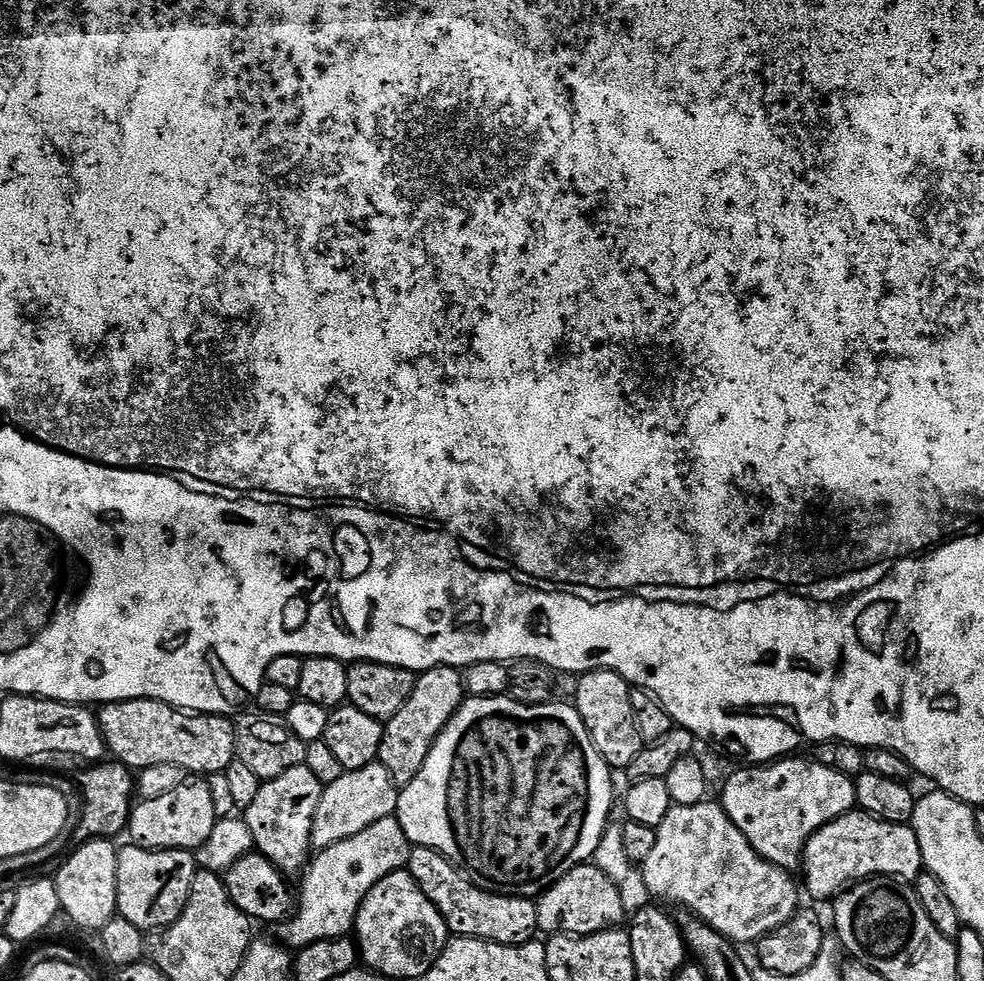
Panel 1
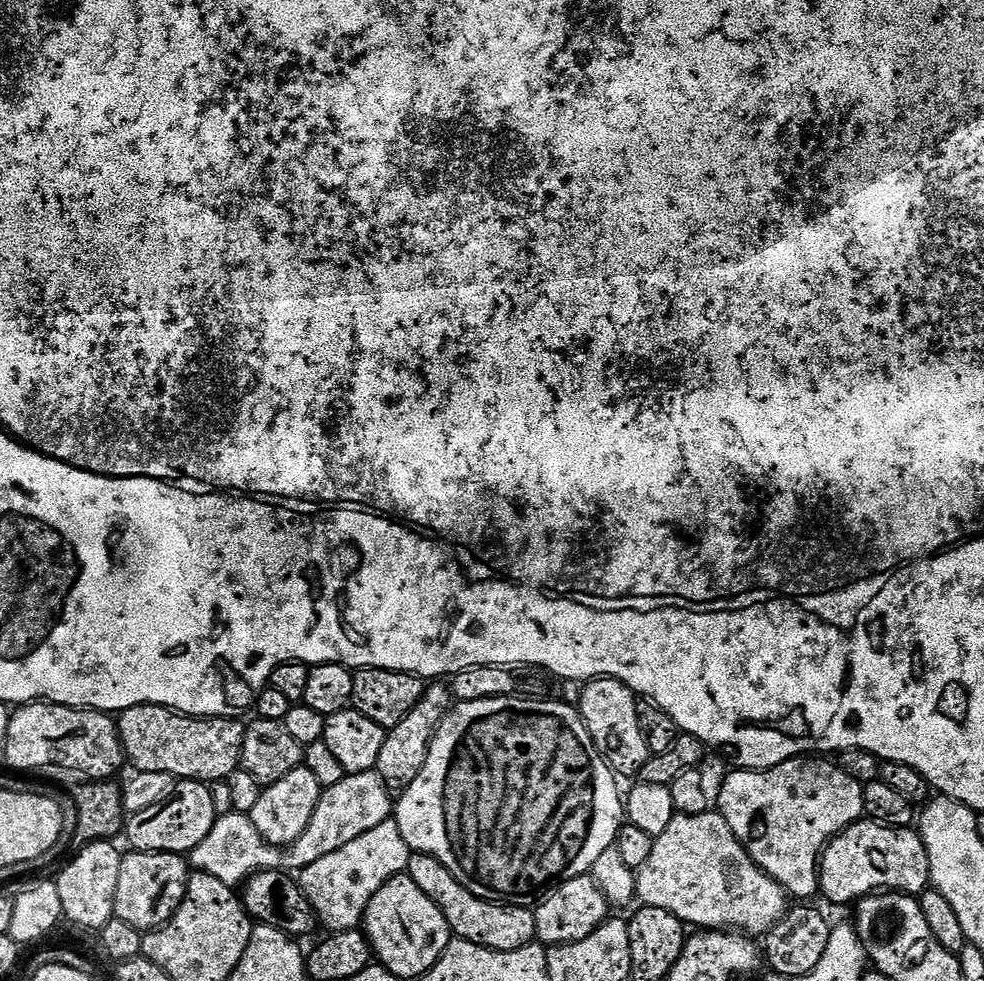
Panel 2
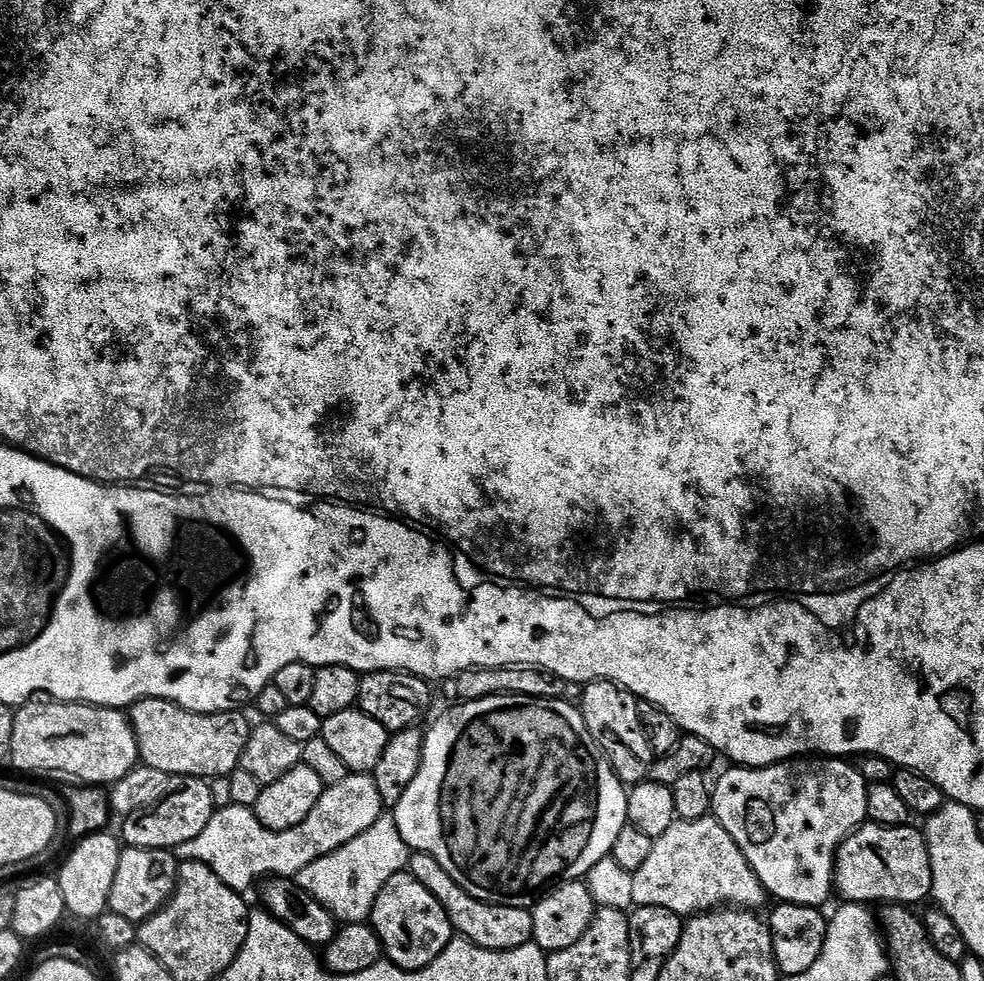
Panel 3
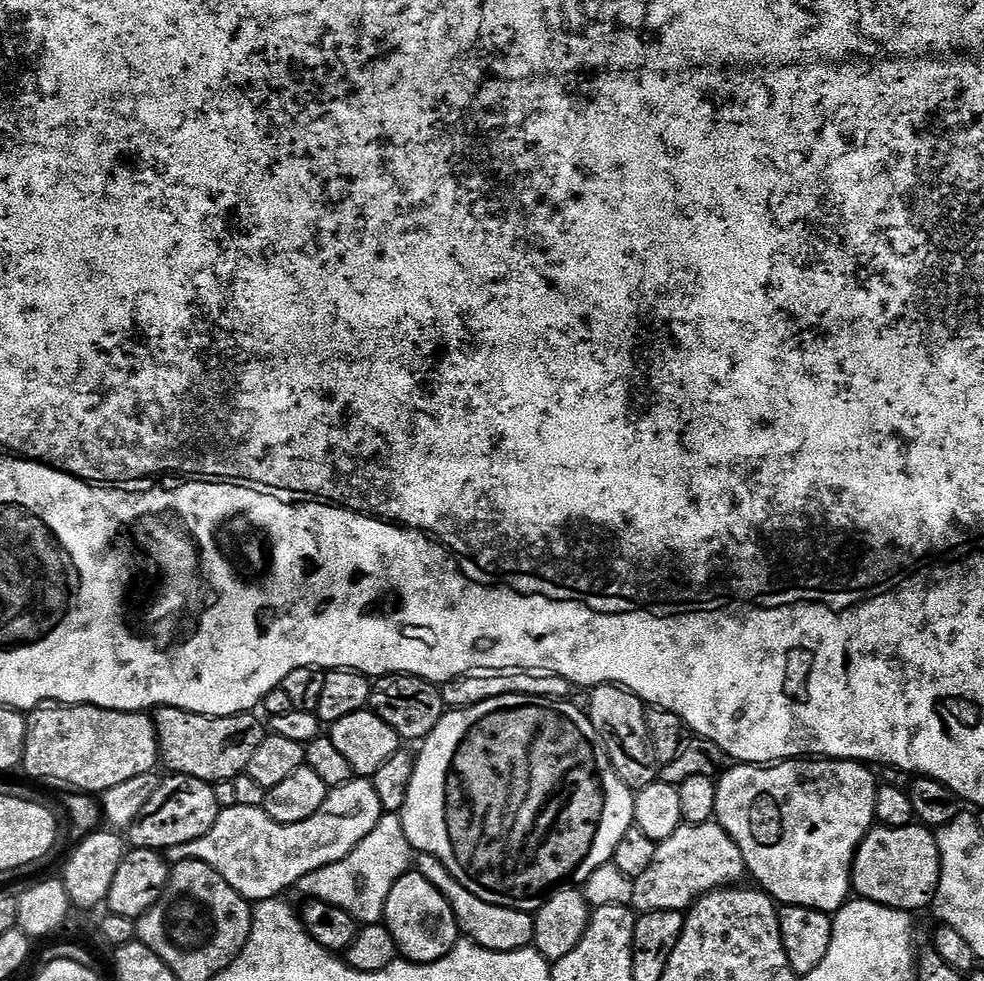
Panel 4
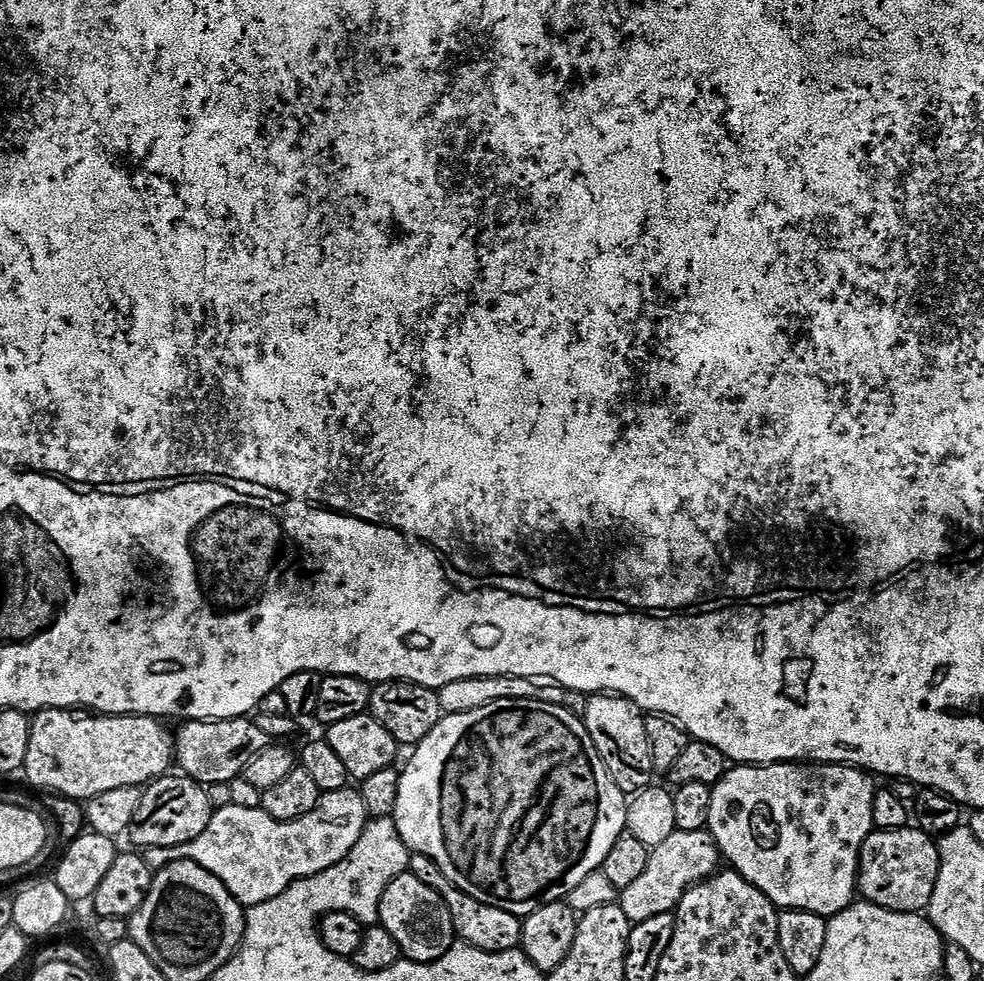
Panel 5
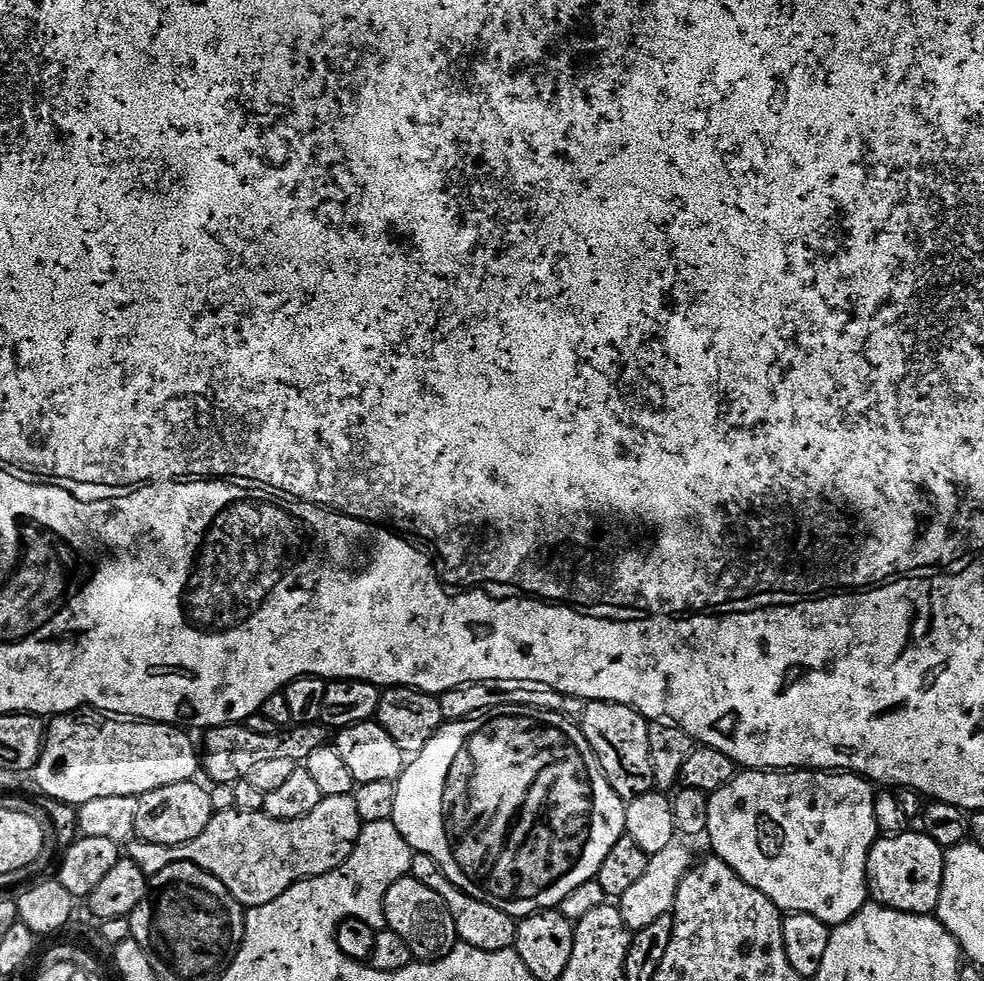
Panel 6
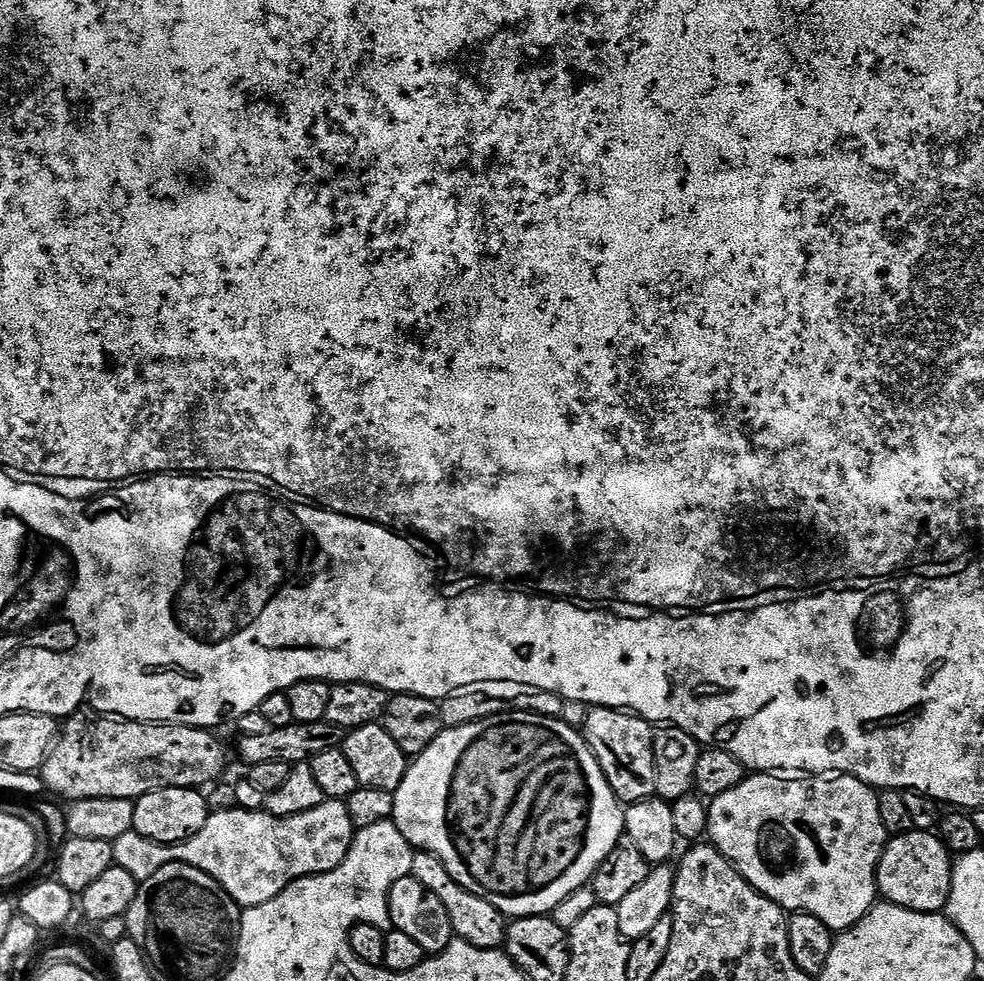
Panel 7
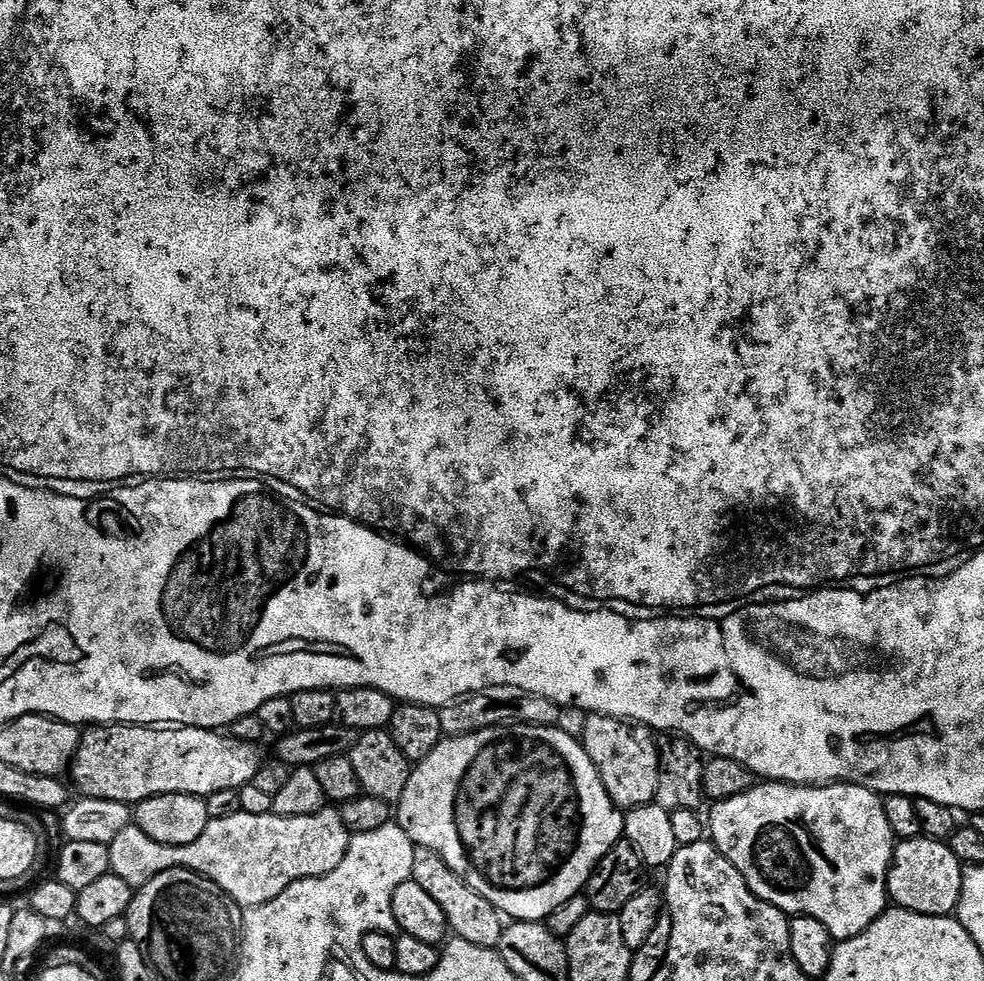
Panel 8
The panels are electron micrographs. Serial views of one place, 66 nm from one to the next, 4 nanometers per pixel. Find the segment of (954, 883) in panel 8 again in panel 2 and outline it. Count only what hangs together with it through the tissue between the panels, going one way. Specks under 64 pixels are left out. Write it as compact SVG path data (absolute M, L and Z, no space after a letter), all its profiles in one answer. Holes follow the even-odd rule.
M861 818L839 832L824 849L824 855L820 858L819 895L825 896L832 904L849 905L881 890L907 892L909 896L919 897L929 887L931 879L930 862L919 831L908 826L889 826L871 818Z

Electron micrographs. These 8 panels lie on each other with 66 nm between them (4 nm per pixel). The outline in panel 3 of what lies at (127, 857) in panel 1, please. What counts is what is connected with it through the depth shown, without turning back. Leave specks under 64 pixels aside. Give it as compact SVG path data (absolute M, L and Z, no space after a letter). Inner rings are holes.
M125 847L120 853L118 874L114 874L114 886L110 888L108 907L114 914L139 926L166 907L176 895L179 878L180 864L169 849Z

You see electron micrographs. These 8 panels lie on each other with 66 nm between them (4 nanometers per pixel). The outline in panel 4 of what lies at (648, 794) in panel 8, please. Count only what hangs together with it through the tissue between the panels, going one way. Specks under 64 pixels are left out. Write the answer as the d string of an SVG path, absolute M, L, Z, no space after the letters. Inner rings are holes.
M600 684L587 693L586 711L604 747L612 768L627 788L639 790L657 783L658 765L648 733L648 712L644 701L618 684Z

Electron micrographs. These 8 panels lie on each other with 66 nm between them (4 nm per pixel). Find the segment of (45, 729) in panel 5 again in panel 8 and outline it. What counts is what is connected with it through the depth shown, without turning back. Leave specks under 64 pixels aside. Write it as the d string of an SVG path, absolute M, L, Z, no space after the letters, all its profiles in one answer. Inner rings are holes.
M109 724L107 726L88 726L83 729L80 745L78 746L78 750L76 751L76 757L72 760L70 765L70 773L72 772L72 780L71 783L74 785L76 783L76 788L80 791L79 795L81 797L92 797L94 799L108 799L110 802L120 802L124 804L129 804L131 806L135 806L140 804L146 798L150 798L151 796L161 796L162 794L190 794L191 796L202 796L202 797L210 797L215 794L216 791L222 790L230 790L231 788L240 789L244 784L251 784L252 779L254 778L254 774L258 774L258 770L260 769L260 765L262 763L262 755L260 756L261 749L257 747L257 745L251 744L250 742L242 742L241 740L235 740L231 736L231 734L225 734L220 730L213 730L210 728L186 728L183 726L145 726L143 724Z

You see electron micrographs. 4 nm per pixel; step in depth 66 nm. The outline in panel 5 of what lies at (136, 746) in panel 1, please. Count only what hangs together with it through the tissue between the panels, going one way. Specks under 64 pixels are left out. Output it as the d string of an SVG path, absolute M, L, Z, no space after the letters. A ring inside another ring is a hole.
M239 716L233 720L186 720L179 725L180 729L175 729L174 743L176 746L175 763L180 764L179 771L188 776L198 784L209 786L214 783L232 783L243 777L246 766L254 757L262 754L269 748L270 741L262 730L258 730L255 719L248 716Z

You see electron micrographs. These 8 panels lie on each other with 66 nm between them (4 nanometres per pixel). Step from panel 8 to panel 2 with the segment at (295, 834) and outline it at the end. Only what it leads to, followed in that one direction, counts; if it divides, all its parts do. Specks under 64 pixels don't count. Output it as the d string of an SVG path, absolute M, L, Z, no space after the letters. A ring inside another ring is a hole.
M354 772L346 774L338 786L330 786L320 793L320 801L310 818L303 834L287 848L273 848L258 834L251 815L241 815L232 811L227 816L221 816L216 825L194 846L190 853L190 864L197 872L205 872L218 882L226 882L233 886L243 885L253 872L261 870L303 870L318 858L326 854L334 854L346 842L354 842L366 830L374 830L382 822L386 822L394 812L394 796L388 791L386 782L380 773Z

